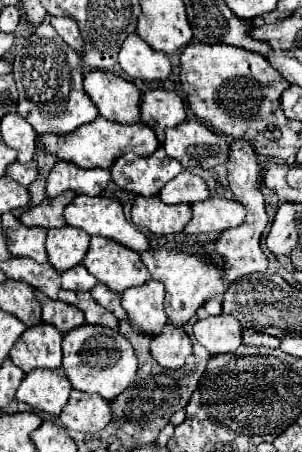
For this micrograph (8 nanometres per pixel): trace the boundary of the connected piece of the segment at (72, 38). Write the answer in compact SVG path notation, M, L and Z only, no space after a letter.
M50 17L50 23L54 25L54 29L58 31L58 35L72 47L76 49L78 53L82 53L84 49L84 43L80 39L80 31L78 31L78 25L74 19L70 17Z

